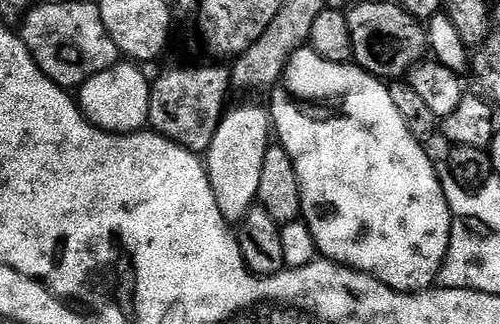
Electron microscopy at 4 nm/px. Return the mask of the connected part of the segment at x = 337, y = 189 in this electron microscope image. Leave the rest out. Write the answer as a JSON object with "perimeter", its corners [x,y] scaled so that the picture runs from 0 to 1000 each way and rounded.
{"perimeter":[[[608,145],[590,160],[578,182],[582,207],[582,275],[598,287],[598,336],[574,336],[566,373],[574,373],[574,398],[590,398],[590,410],[566,410],[556,444],[586,491],[598,586],[606,617],[602,648],[604,679],[630,741],[630,765],[640,796],[666,806],[674,818],[688,818],[694,830],[708,830],[714,843],[736,843],[740,855],[752,855],[762,873],[770,873],[780,892],[792,892],[798,904],[834,904],[864,889],[876,870],[878,840],[894,796],[894,765],[902,747],[902,642],[894,633],[890,590],[878,562],[878,522],[862,500],[862,485],[852,472],[848,438],[826,429],[818,417],[818,392],[810,392],[810,367],[794,346],[794,327],[778,293],[774,262],[760,241],[720,213],[708,194],[684,201],[666,194],[658,182],[642,182],[620,145]]]}

